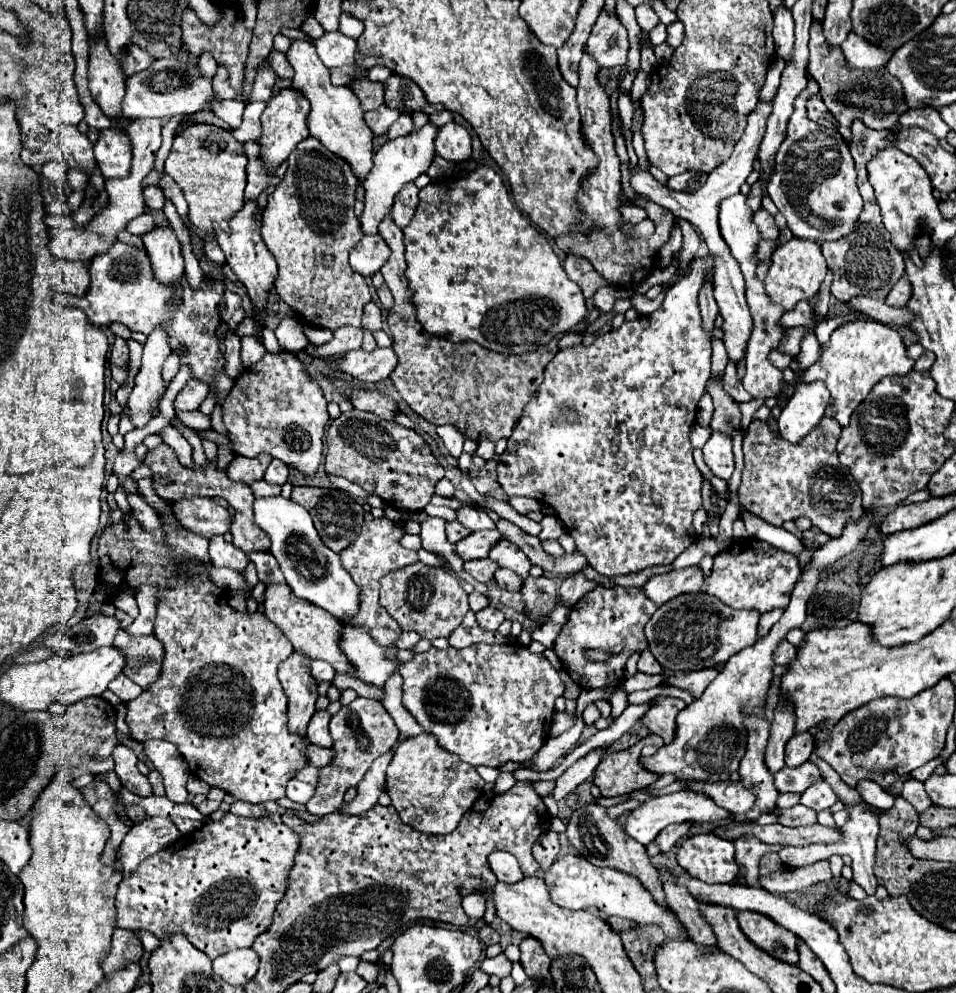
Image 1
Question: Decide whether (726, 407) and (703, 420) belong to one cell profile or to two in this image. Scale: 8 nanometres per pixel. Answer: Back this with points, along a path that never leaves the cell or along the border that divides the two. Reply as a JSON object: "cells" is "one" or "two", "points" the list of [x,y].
{"cells":"two","points":[[707,389],[710,395],[712,396],[712,400],[714,402],[714,414],[712,414],[712,420],[710,422],[710,425]]}

